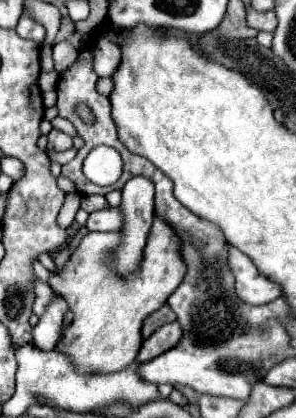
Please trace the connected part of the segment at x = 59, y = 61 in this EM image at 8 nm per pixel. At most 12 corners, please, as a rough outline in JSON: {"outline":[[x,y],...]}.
{"outline":[[70,42],[54,46],[54,64],[58,74],[68,70],[78,50]]}

